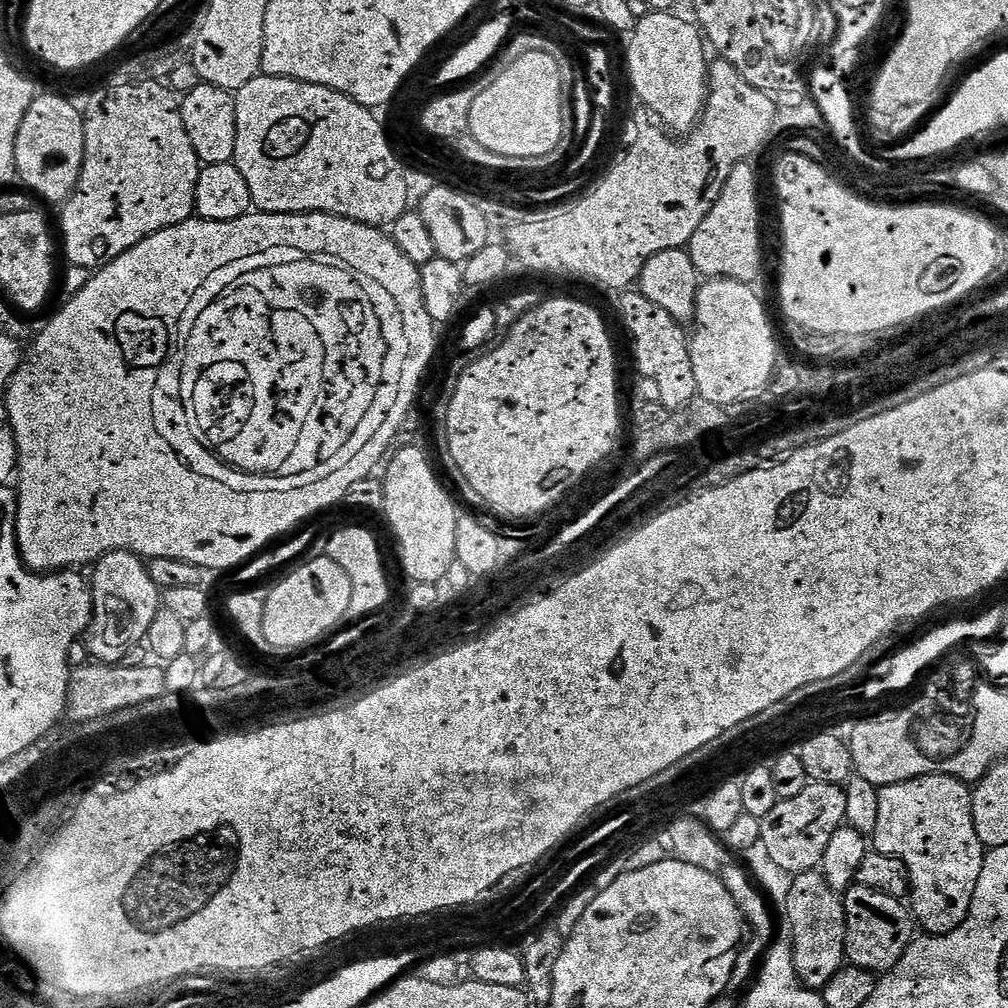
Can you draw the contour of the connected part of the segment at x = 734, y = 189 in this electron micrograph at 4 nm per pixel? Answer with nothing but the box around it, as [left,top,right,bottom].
[686,162,760,282]

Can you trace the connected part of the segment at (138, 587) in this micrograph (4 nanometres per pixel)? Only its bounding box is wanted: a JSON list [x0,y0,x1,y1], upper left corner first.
[84,552,162,665]

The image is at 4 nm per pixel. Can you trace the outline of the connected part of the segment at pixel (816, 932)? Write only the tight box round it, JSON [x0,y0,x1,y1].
[784,870,846,990]

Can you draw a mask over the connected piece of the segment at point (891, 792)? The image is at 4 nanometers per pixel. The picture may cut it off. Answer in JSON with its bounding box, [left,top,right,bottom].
[870,776,986,936]

